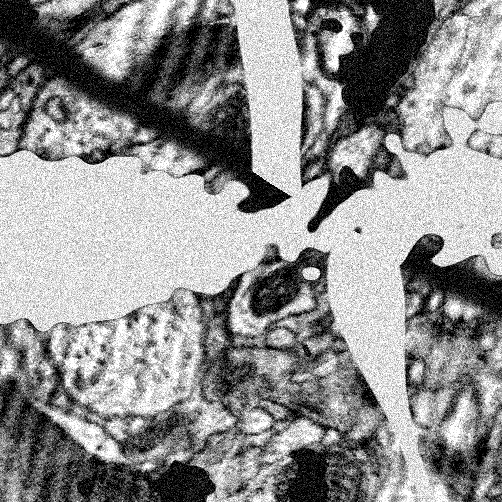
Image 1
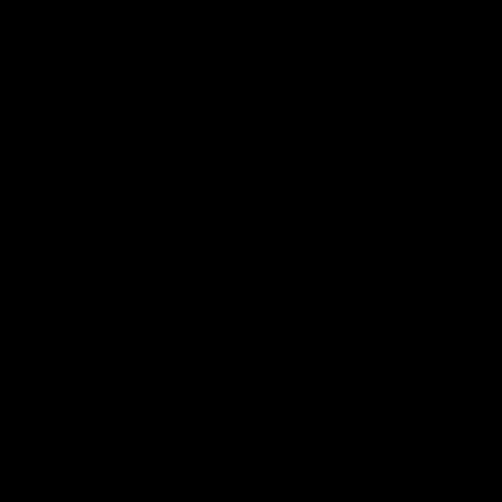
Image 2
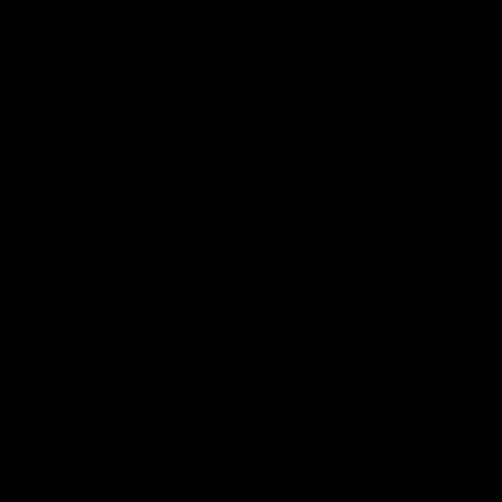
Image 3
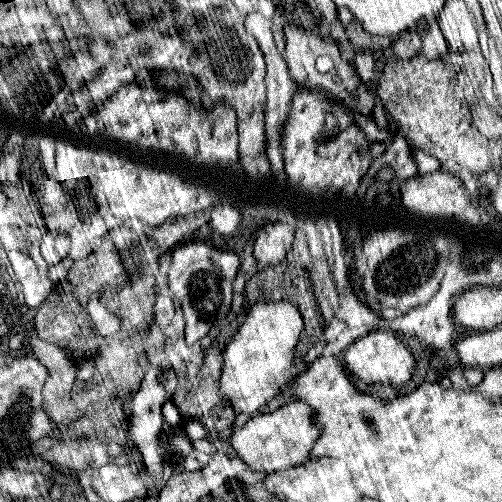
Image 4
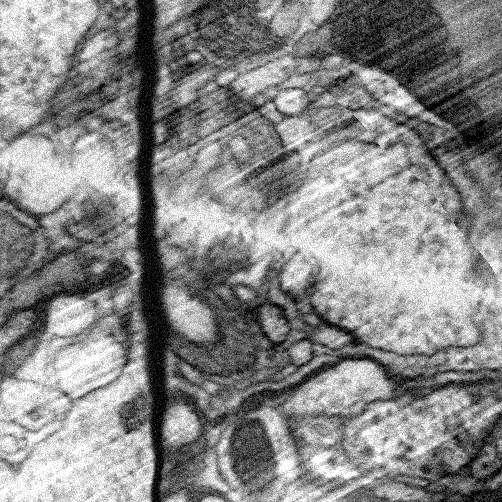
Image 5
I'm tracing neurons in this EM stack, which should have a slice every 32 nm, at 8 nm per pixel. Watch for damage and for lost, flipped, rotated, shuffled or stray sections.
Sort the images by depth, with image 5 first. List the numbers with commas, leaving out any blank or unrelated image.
5, 1, 4

